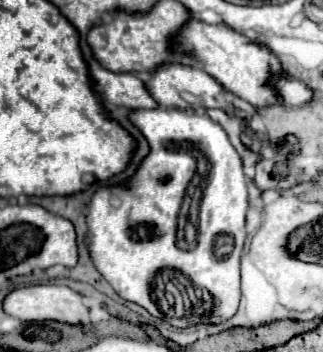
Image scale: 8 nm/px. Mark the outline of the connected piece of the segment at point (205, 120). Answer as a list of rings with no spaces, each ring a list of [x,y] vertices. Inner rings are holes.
[[[162,107],[134,109],[134,111],[130,111],[128,119],[134,123],[134,127],[148,141],[150,153],[136,167],[132,177],[118,183],[116,187],[114,185],[102,185],[92,195],[92,199],[88,203],[88,215],[86,215],[86,225],[88,225],[86,249],[88,249],[88,255],[94,263],[94,267],[100,271],[100,275],[112,285],[112,289],[122,299],[140,305],[154,317],[163,316],[168,323],[176,328],[187,328],[189,322],[185,318],[162,315],[158,304],[154,303],[152,297],[150,297],[150,281],[154,279],[156,271],[166,269],[166,267],[182,271],[194,283],[194,287],[208,289],[208,293],[214,299],[214,311],[210,315],[210,321],[214,321],[214,323],[226,321],[236,313],[238,301],[240,301],[240,251],[242,251],[244,239],[246,239],[246,211],[248,211],[248,191],[246,191],[246,183],[244,183],[242,159],[236,153],[236,149],[232,147],[232,143],[228,141],[226,131],[216,121],[212,121],[206,115],[206,111],[196,113],[196,111],[186,111],[186,109],[162,109]],[[174,143],[180,145],[180,151],[172,149]],[[198,153],[202,153],[208,159],[210,173],[208,173],[208,183],[206,183],[206,189],[204,189],[202,201],[200,201],[198,245],[194,245],[190,249],[182,249],[182,247],[178,247],[178,237],[176,237],[176,233],[178,233],[178,213],[180,213],[180,207],[182,207],[182,197],[186,193],[186,187],[188,187],[190,179],[194,177],[194,173],[198,169]],[[138,225],[152,225],[154,229],[148,237],[134,239],[132,229],[138,227]],[[220,235],[228,235],[228,237],[234,239],[234,249],[228,255],[226,253],[218,255],[216,249],[214,249],[216,239]]]

